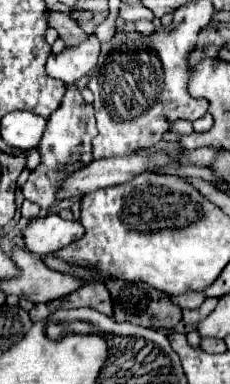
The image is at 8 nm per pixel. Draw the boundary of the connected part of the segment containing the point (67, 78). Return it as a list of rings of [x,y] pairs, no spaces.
[[[91,34],[77,46],[67,46],[59,54],[47,58],[47,74],[61,80],[63,84],[75,84],[81,76],[87,76],[99,58],[99,40]]]

